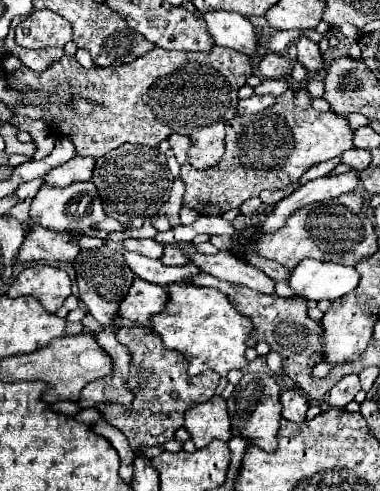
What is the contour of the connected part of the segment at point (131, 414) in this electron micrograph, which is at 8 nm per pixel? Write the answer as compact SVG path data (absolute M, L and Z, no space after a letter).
M141 325L119 327L117 339L119 343L127 345L133 355L129 373L129 387L135 389L133 407L112 403L99 404L97 409L103 413L107 423L117 427L127 437L133 451L137 451L139 445L163 445L165 441L173 439L175 431L183 425L183 413L187 407L209 401L215 395L219 375L213 375L213 371L205 371L191 377L187 373L189 363L185 361L185 357L179 351L165 349L161 337Z

